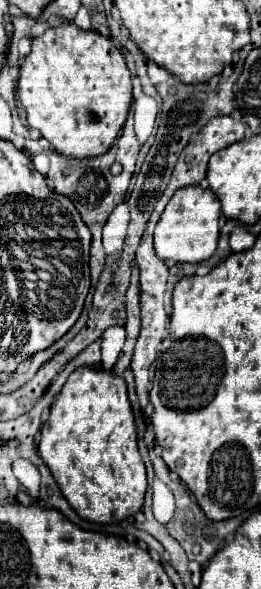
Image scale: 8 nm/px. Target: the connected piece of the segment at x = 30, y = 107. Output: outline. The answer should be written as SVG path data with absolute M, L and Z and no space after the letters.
M63 21L59 27L49 27L43 37L31 39L31 53L25 55L19 67L17 97L25 109L25 119L31 129L37 129L49 143L67 157L95 157L105 153L119 129L123 127L133 95L131 73L123 55L123 49L97 31L85 31L73 21Z

